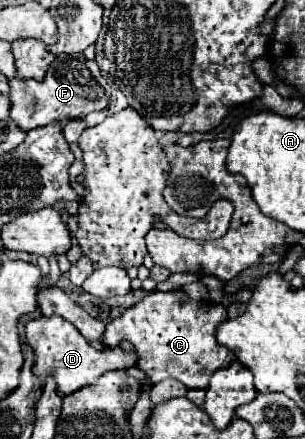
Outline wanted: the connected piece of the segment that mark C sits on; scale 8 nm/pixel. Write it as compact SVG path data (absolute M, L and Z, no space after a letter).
M182 289L166 293L154 291L106 325L104 345L116 347L120 341L130 341L138 353L136 367L146 373L150 383L172 377L184 383L188 389L206 389L212 373L228 367L234 361L234 353L218 345L214 337L216 325L224 319L224 305L194 301Z

